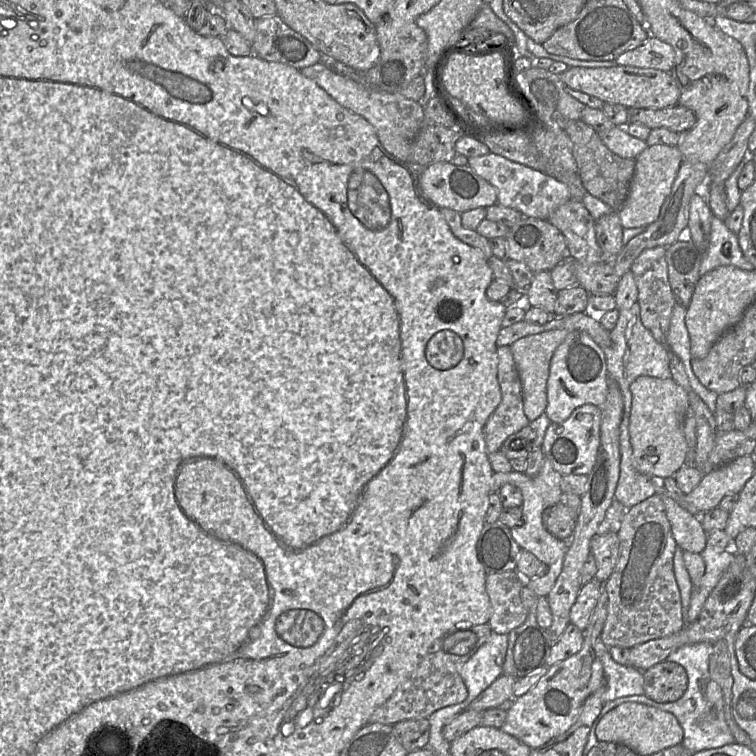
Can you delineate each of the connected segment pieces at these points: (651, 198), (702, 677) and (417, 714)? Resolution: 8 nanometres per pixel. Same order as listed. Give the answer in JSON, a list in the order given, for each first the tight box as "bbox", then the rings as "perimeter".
[{"bbox":[617,144,683,228],"perimeter":[[[656,144],[647,147],[636,159],[627,197],[617,211],[623,228],[648,226],[657,220],[661,207],[671,192],[683,156],[677,146]]]},{"bbox":[654,643,735,753],"perimeter":[[[711,643],[686,645],[672,652],[667,660],[680,664],[686,670],[688,676],[687,689],[683,696],[675,702],[658,703],[654,701],[654,708],[670,712],[676,717],[684,733],[682,744],[691,753],[735,743],[724,718],[724,706],[726,707],[726,704],[722,690],[712,680],[709,673],[709,659],[712,652],[713,644]]]},{"bbox":[369,624,491,726],"perimeter":[[[464,624],[436,640],[411,675],[373,712],[369,722],[393,726],[404,720],[428,719],[441,708],[463,702],[468,693],[461,678],[461,669],[487,641],[491,632],[489,624]]]}]

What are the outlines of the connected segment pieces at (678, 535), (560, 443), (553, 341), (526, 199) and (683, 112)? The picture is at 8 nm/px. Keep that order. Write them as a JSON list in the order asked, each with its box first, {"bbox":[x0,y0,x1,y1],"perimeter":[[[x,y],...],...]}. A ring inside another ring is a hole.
[{"bbox":[656,489,708,554],"perimeter":[[[663,489],[656,494],[661,494],[677,546],[683,551],[701,554],[707,545],[708,533],[703,529],[700,517],[681,507]]]},{"bbox":[543,404,601,475],"perimeter":[[[593,404],[577,407],[571,415],[561,423],[551,422],[548,426],[544,441],[543,452],[552,467],[563,475],[588,475],[595,465],[600,446],[601,409]]]},{"bbox":[510,329,568,421],"perimeter":[[[566,329],[548,330],[522,337],[510,345],[522,384],[523,409],[529,421],[537,419],[545,412],[550,361],[556,348],[564,341],[568,333]]]},{"bbox":[468,152,571,220],"perimeter":[[[491,152],[469,157],[468,165],[496,188],[497,204],[515,209],[524,217],[547,220],[555,209],[571,199],[568,187],[554,177]]]},{"bbox":[628,104,696,133],"perimeter":[[[680,104],[663,109],[628,108],[628,122],[650,129],[666,128],[676,133],[690,130],[696,123],[695,113]]]}]

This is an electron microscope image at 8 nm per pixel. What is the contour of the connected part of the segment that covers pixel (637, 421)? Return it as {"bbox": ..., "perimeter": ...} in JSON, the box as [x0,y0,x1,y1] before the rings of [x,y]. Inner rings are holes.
{"bbox":[629,376,690,478],"perimeter":[[[639,376],[630,385],[632,407],[629,435],[636,470],[648,477],[667,478],[688,462],[688,445],[683,432],[684,417],[690,407],[687,391],[672,378]]]}

